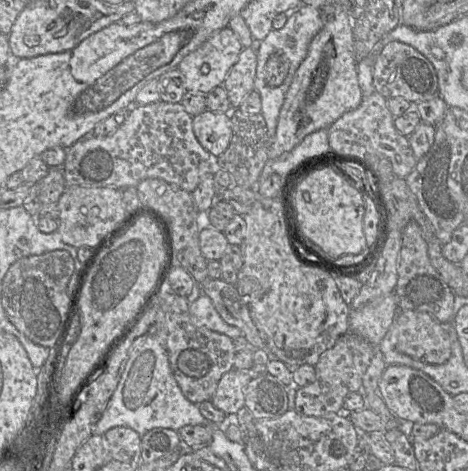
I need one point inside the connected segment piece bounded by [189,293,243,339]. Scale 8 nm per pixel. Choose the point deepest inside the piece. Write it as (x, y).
(202, 311)

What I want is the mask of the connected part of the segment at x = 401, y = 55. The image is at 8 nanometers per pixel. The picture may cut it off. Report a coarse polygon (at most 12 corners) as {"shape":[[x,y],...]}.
{"shape":[[387,41],[373,84],[386,99],[416,104],[439,96],[432,63]]}

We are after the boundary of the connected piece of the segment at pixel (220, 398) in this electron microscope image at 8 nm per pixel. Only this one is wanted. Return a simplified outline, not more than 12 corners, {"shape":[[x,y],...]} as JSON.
{"shape":[[232,368],[211,402],[227,415],[245,406],[248,371]]}

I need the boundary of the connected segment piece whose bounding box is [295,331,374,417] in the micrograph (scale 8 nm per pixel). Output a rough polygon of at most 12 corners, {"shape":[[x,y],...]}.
{"shape":[[350,331],[321,354],[295,410],[342,413],[362,391],[371,343]]}

